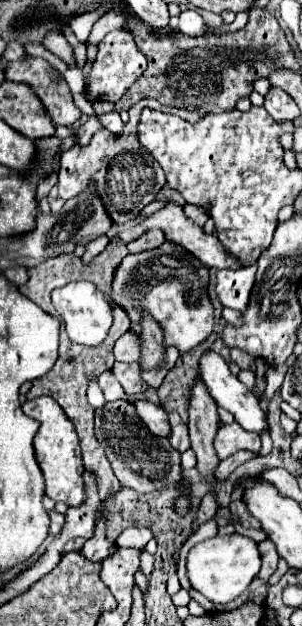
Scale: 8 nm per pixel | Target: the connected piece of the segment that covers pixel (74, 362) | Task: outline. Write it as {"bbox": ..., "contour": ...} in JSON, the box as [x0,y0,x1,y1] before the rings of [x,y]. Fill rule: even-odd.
{"bbox":[28,307,130,501],"contour":[[[118,307],[112,309],[112,315],[114,315],[114,323],[110,327],[110,333],[108,337],[96,345],[96,347],[86,347],[86,345],[74,345],[68,335],[64,331],[60,331],[60,355],[58,355],[58,361],[56,365],[50,369],[50,373],[46,373],[44,377],[36,379],[32,383],[32,389],[28,391],[28,399],[36,399],[40,395],[50,395],[52,399],[56,399],[56,403],[64,409],[64,413],[68,415],[68,419],[74,423],[76,427],[76,433],[80,437],[80,447],[82,447],[82,455],[84,455],[84,465],[86,469],[92,469],[98,477],[98,487],[100,487],[100,497],[102,501],[110,495],[110,493],[116,493],[120,491],[120,483],[110,467],[110,461],[106,459],[106,453],[102,451],[102,445],[98,443],[98,439],[94,439],[94,407],[86,401],[86,389],[88,389],[88,383],[92,379],[96,379],[98,375],[102,375],[104,371],[112,369],[114,365],[114,355],[112,355],[112,347],[116,343],[116,339],[120,335],[124,335],[128,329],[130,329],[130,319],[126,313],[122,313]]]}

